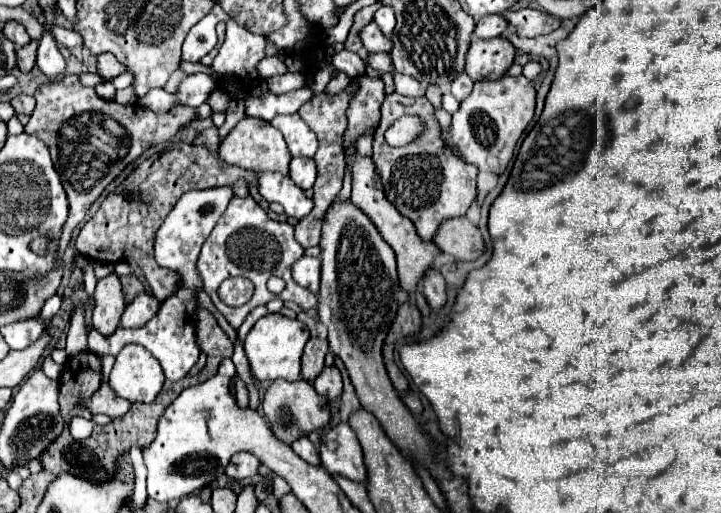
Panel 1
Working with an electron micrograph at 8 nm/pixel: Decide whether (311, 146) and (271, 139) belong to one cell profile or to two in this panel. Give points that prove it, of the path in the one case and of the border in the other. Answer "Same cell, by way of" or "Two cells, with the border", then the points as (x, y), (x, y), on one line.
Two cells, with the border (270, 122), (285, 137), (287, 148), (289, 149), (289, 152), (291, 153), (292, 157)

